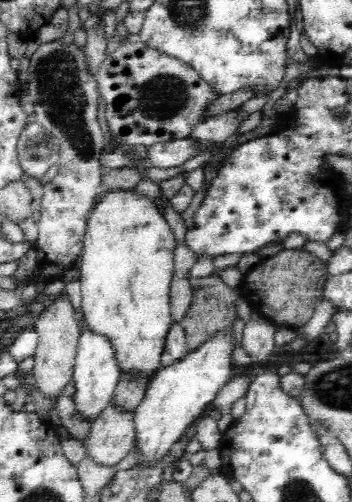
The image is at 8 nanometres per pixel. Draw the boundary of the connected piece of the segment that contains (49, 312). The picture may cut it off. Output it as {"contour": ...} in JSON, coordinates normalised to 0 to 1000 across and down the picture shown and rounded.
{"contour":[[[173,586],[136,614],[125,616],[97,645],[108,667],[108,689],[94,707],[97,757],[108,769],[108,781],[125,793],[145,797],[148,805],[176,787],[182,769],[205,757],[219,685],[230,663],[216,645],[213,627],[193,588]]]}

